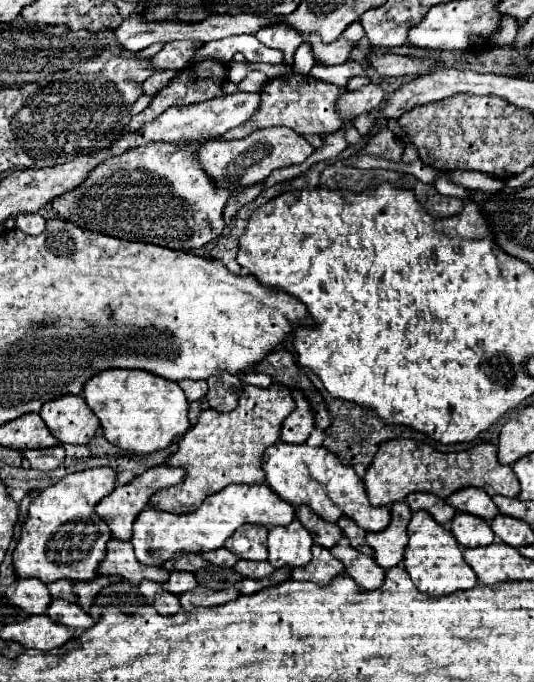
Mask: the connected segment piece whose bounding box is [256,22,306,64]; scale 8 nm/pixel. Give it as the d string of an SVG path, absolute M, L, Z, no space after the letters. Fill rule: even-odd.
M276 22L276 24L264 26L264 28L256 34L256 38L258 38L262 44L266 44L266 46L272 46L272 48L282 50L288 64L294 62L292 56L294 56L296 48L298 48L302 42L306 42L306 38L304 38L296 28L292 28L292 26L284 24L284 22Z

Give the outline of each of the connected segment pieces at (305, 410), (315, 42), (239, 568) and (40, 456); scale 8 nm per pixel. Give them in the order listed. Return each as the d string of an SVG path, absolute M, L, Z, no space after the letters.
M292 388L292 394L296 400L296 410L284 420L282 442L304 444L314 428L314 412L312 412L306 396L298 388Z
M312 34L308 38L308 44L312 48L312 56L316 62L322 64L344 64L350 60L350 50L356 46L356 42L350 42L346 38L338 38L336 42L322 42L318 34Z
M238 560L238 564L234 568L244 578L254 578L254 580L266 578L266 576L270 576L274 572L274 568L272 568L270 562L244 562L244 560Z
M42 448L42 450L24 450L24 458L30 462L30 468L36 470L54 470L64 462L64 448Z

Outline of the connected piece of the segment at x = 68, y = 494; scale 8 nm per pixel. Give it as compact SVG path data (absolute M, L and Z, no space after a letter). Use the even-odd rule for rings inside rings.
M90 468L68 474L60 482L42 490L28 508L28 518L12 554L16 574L20 578L38 578L44 584L56 580L88 582L96 578L112 534L108 524L96 514L94 506L114 488L116 472L112 468Z

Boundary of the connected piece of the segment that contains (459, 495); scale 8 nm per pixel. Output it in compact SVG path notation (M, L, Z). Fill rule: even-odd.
M462 488L448 496L448 504L454 506L458 512L476 514L486 520L492 520L498 514L498 508L492 502L492 498L480 488Z

